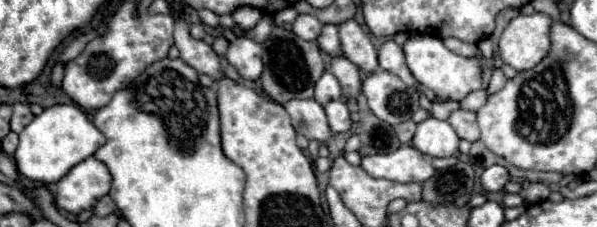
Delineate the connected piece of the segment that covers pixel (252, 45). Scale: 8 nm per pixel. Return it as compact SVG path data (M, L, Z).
M239 37L233 43L229 43L229 51L227 51L227 61L237 69L237 73L243 79L259 79L263 63L261 63L261 51L263 47L259 43L255 43L253 39L247 37Z

